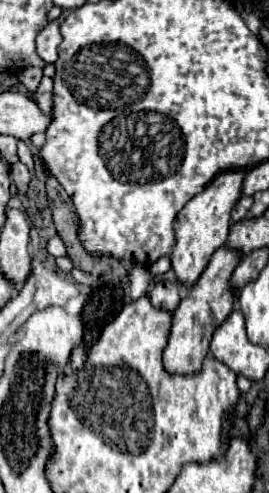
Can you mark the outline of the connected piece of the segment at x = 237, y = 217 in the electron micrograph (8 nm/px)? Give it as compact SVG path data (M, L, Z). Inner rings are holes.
M242 196L242 198L238 200L238 204L234 206L234 210L232 210L232 220L234 220L234 222L244 220L246 212L250 210L250 206L252 206L252 196Z

